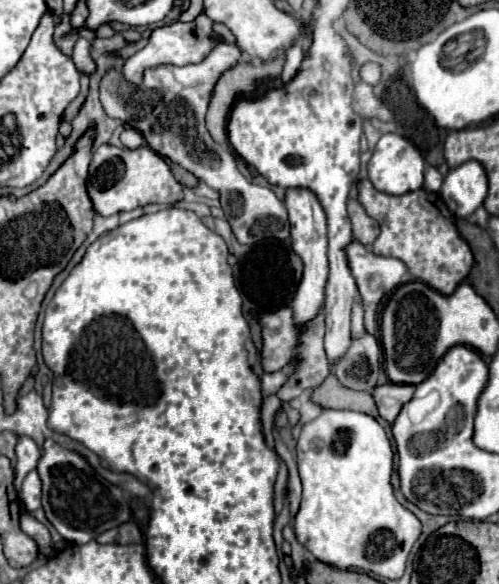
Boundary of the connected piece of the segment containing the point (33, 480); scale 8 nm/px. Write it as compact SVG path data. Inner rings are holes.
M31 470L25 476L25 480L21 484L21 490L19 490L19 498L23 500L23 504L27 506L29 512L33 512L41 506L41 480L39 480L37 470Z

